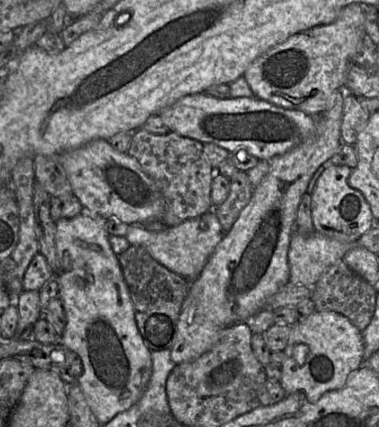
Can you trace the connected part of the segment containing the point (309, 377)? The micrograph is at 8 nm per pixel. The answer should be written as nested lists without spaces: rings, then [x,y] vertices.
[[[315,310],[291,327],[279,381],[287,395],[302,391],[310,402],[316,402],[326,392],[342,388],[349,374],[363,365],[361,331],[344,315]]]

